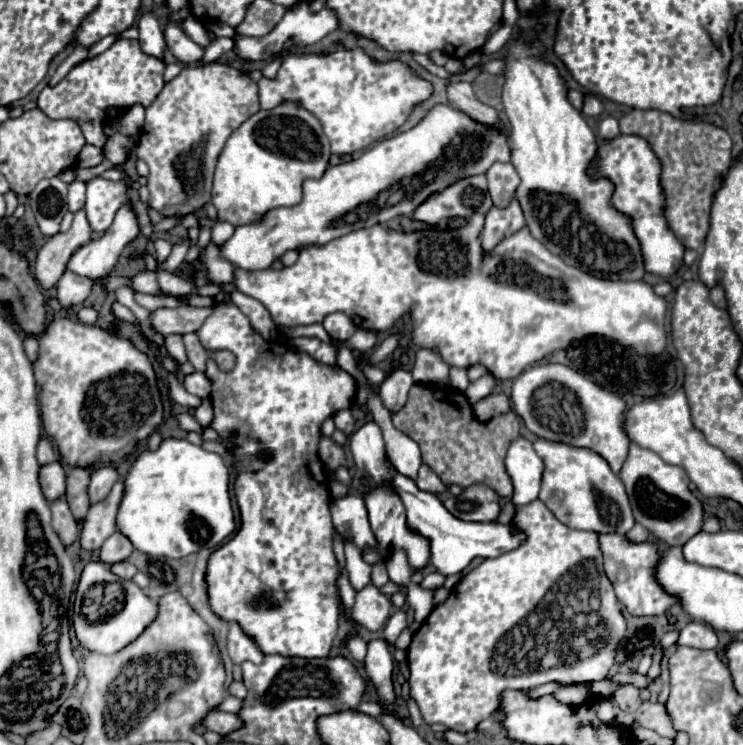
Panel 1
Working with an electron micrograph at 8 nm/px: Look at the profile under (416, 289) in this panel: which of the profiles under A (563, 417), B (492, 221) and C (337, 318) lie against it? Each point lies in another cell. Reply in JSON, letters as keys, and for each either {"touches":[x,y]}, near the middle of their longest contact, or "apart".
{"A":{"touches":[528,367]},"B":{"touches":[508,237]},"C":{"touches":[345,315]}}

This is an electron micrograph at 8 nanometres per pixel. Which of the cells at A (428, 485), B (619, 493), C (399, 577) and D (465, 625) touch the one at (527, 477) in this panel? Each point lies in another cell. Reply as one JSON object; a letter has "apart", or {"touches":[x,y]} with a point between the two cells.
{"A":"apart","B":{"touches":[543,468]},"C":"apart","D":{"touches":[526,503]}}

